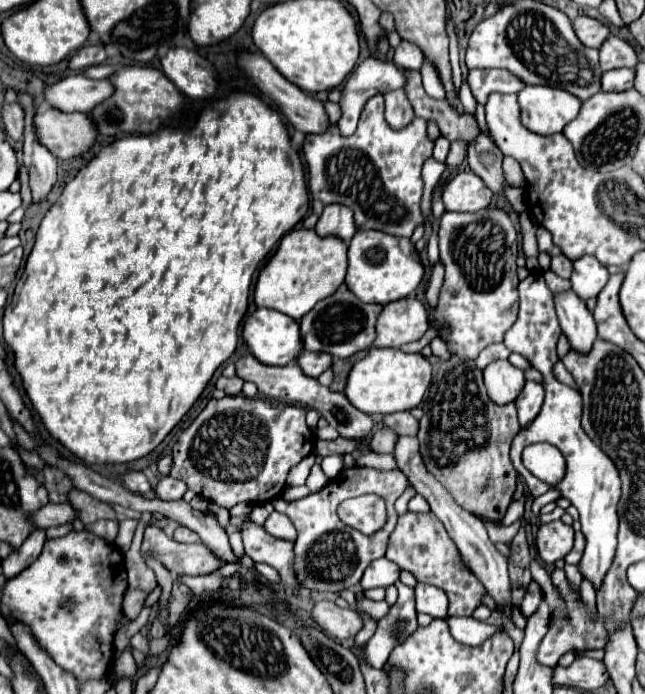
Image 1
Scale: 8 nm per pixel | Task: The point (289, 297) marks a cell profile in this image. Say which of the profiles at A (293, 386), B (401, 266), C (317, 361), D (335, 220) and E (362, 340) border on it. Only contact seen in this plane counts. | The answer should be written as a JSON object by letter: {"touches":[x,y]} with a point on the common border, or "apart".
{"A":"apart","B":{"touches":[346,264]},"C":"apart","D":{"touches":[330,236]},"E":{"touches":[319,301]}}

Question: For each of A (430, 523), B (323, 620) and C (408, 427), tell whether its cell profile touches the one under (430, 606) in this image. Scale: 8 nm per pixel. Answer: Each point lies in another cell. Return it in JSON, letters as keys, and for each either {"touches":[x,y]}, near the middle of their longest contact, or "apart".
{"A":{"touches":[442,591]},"B":"apart","C":"apart"}

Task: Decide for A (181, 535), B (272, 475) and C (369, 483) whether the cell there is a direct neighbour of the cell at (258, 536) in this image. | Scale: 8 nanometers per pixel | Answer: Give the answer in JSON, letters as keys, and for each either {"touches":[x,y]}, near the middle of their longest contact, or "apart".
{"A":"apart","B":"apart","C":{"touches":[294,570]}}

